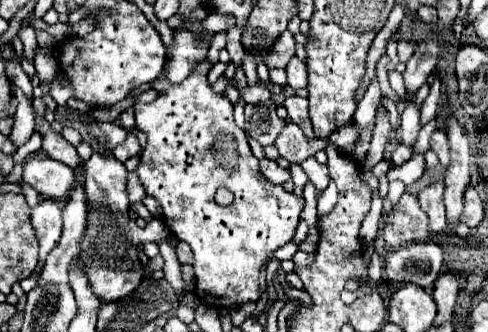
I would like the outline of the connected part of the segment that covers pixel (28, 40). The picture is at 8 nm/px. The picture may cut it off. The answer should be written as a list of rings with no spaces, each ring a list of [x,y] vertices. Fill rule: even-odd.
[[[25,23],[21,29],[19,29],[19,39],[23,41],[23,47],[25,47],[25,55],[29,57],[29,59],[33,59],[35,57],[35,47],[37,47],[37,41],[35,41],[35,29],[33,29],[33,25],[29,25],[29,23]]]

